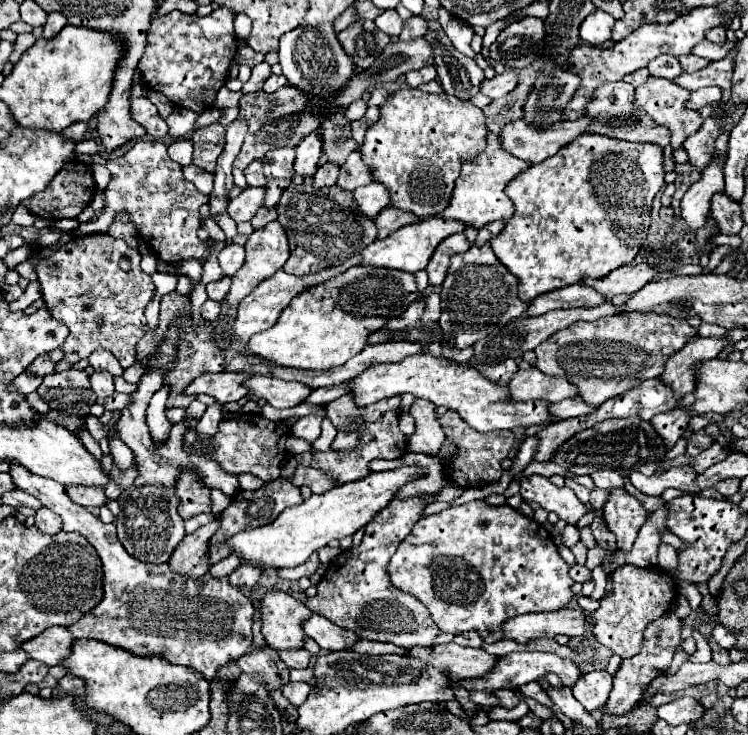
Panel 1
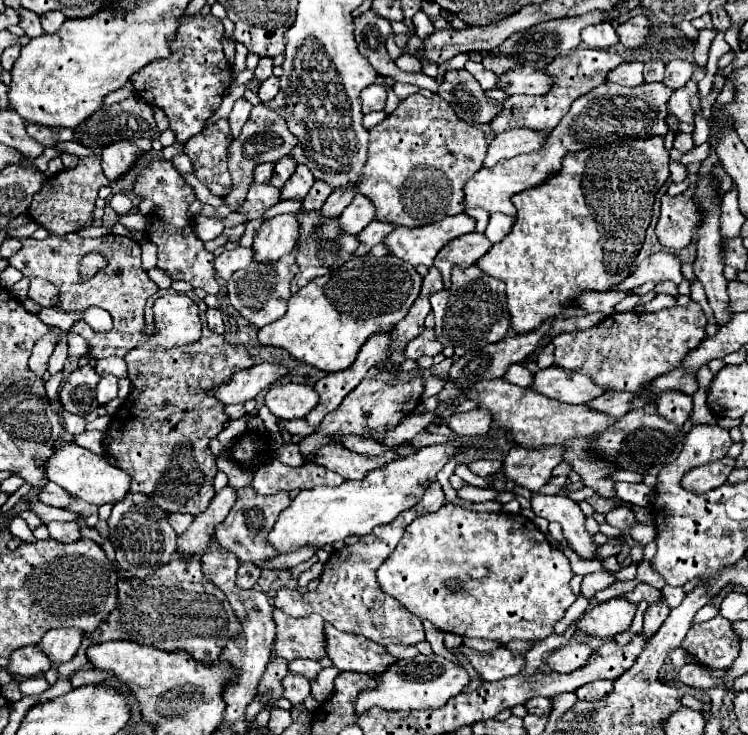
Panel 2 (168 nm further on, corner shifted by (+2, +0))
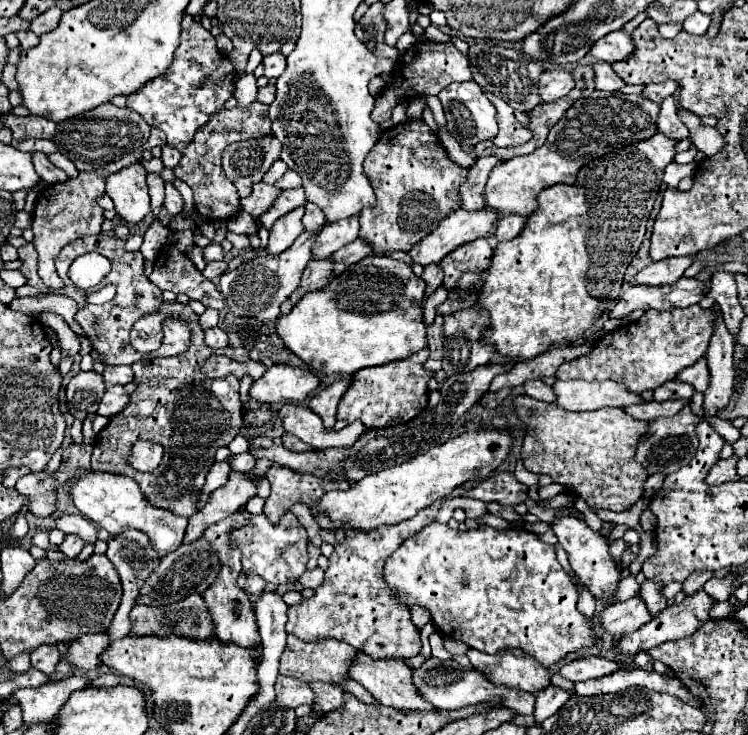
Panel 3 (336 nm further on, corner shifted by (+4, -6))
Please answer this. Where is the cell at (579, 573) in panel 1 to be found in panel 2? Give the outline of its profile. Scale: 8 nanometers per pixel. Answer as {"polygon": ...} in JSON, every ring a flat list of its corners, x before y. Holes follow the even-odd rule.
{"polygon":[[608,570,596,572,596,574,588,574,588,576,584,576,584,580,582,580,582,596,590,600,596,590,602,590,602,588,610,586,612,582,614,582,614,576,612,576,612,572,608,572]]}

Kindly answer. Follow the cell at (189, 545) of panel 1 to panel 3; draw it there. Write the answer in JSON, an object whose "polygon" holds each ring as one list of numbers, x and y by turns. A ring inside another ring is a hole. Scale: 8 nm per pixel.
{"polygon":[[256,460,256,466,250,470,250,478,246,478,244,472,236,472,236,470,230,470,230,476,228,476,228,482,226,486,218,488,208,504,204,506,204,510,196,512,190,522,188,522,188,528,186,528,186,536,184,536,184,542,192,542,196,538,202,536,204,528,208,528,210,524,234,514,238,508,246,506,246,502,250,498,254,498,256,494,256,480,260,480,266,470,272,466,272,460]]}

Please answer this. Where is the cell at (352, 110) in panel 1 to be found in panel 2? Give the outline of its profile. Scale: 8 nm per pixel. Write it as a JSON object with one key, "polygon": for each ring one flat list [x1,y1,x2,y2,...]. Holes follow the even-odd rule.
{"polygon":[[368,86,360,92,360,104,362,112,372,112,372,110,384,110,386,102,386,90,382,86]]}

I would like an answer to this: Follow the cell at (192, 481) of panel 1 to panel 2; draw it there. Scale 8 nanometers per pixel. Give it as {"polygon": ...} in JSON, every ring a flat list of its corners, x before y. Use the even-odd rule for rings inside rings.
{"polygon":[[193,291,186,292,186,295,195,300,200,309,202,321,202,336,200,340,188,344,188,346,178,346,178,348,134,348,128,352,124,358,128,364,128,378,132,382,132,394,126,398,122,408,112,416,106,440,104,440,104,450,106,454,116,458,118,468,126,470,132,478,130,490,132,492,144,492,152,498,156,498,156,504,164,512,188,512,188,514,202,514,212,498,214,498,214,486,212,478,216,476,216,456,208,450,210,438,214,438,224,424,228,422,228,416,224,414,224,404,216,402,206,390,216,386,218,382,226,382,232,378,232,374,240,368,252,366,252,358,246,352,244,346,232,348,222,334,216,334,208,328,206,324,207,306,203,299,196,297]]}

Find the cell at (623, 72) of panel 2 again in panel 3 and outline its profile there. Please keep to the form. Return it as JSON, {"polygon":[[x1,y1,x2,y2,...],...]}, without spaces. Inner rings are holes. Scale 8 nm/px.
{"polygon":[[596,62,592,68,594,68,594,74,596,74,596,78,594,78,596,90,616,92,616,90,620,90,620,88,624,86,622,80,618,80,618,74,612,70,610,64,606,64,606,62]]}

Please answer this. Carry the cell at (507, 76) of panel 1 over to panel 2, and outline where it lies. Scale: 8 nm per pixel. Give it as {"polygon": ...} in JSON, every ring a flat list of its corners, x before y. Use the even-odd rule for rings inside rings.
{"polygon":[[516,66,500,76,498,90,506,94,544,94,550,90,550,76,542,70,534,70,530,66]]}

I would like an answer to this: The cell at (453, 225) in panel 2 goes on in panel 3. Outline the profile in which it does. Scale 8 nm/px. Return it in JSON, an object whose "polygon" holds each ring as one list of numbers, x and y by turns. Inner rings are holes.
{"polygon":[[458,208,450,212,446,220,442,220,438,228,430,236,426,236,422,244,416,244,414,250,410,250,408,254,416,264,422,266,440,262,446,254,450,254,458,246,488,236,494,230,496,220,498,220,498,212,494,210,468,212,464,208]]}

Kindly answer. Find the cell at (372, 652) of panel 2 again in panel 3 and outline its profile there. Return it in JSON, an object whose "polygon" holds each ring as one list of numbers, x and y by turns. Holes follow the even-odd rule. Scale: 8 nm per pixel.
{"polygon":[[358,652,356,662,350,666,350,676,360,682,382,706,390,706,396,710,434,710,430,702,422,698,418,688,412,682,412,668,400,660,374,660,364,652]]}

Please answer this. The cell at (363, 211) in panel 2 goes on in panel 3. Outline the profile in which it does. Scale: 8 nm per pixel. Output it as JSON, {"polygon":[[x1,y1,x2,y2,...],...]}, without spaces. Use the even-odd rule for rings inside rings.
{"polygon":[[358,216,354,220,342,220,338,224,326,224,318,234,312,246,312,260,322,260,334,254,344,244,350,244,358,238]]}

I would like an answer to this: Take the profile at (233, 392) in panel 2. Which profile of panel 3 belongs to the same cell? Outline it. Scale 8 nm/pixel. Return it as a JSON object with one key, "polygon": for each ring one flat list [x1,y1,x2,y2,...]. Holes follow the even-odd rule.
{"polygon":[[274,364,260,380,252,384,250,396,264,404,300,404,318,388,318,384,318,376,308,370,292,368,288,364]]}

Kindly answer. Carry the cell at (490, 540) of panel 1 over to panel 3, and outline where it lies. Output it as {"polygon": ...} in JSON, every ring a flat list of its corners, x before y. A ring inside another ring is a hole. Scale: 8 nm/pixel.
{"polygon":[[432,522,422,532,406,540,386,562,384,580,392,590,398,590,402,604,420,604,430,610,436,628,454,640,464,642,486,654,504,648,522,648,546,668,564,660,568,654,596,644,598,634,576,610,578,592,564,568,558,564,554,546,544,544,534,532,524,528,494,530,482,526,480,530,452,530,448,524]]}

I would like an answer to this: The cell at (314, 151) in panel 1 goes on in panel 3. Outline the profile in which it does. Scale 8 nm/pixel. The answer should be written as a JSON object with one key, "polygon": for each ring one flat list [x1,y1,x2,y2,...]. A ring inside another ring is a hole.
{"polygon":[[304,188,284,190,284,192,278,196,278,200,272,204,272,208,266,210,266,212,258,218,258,220,260,220,260,226,264,226,266,230,270,230,272,224,274,224,280,216,284,216,284,214,288,214,288,212,292,212,294,208,304,206,304,204,306,204]]}

